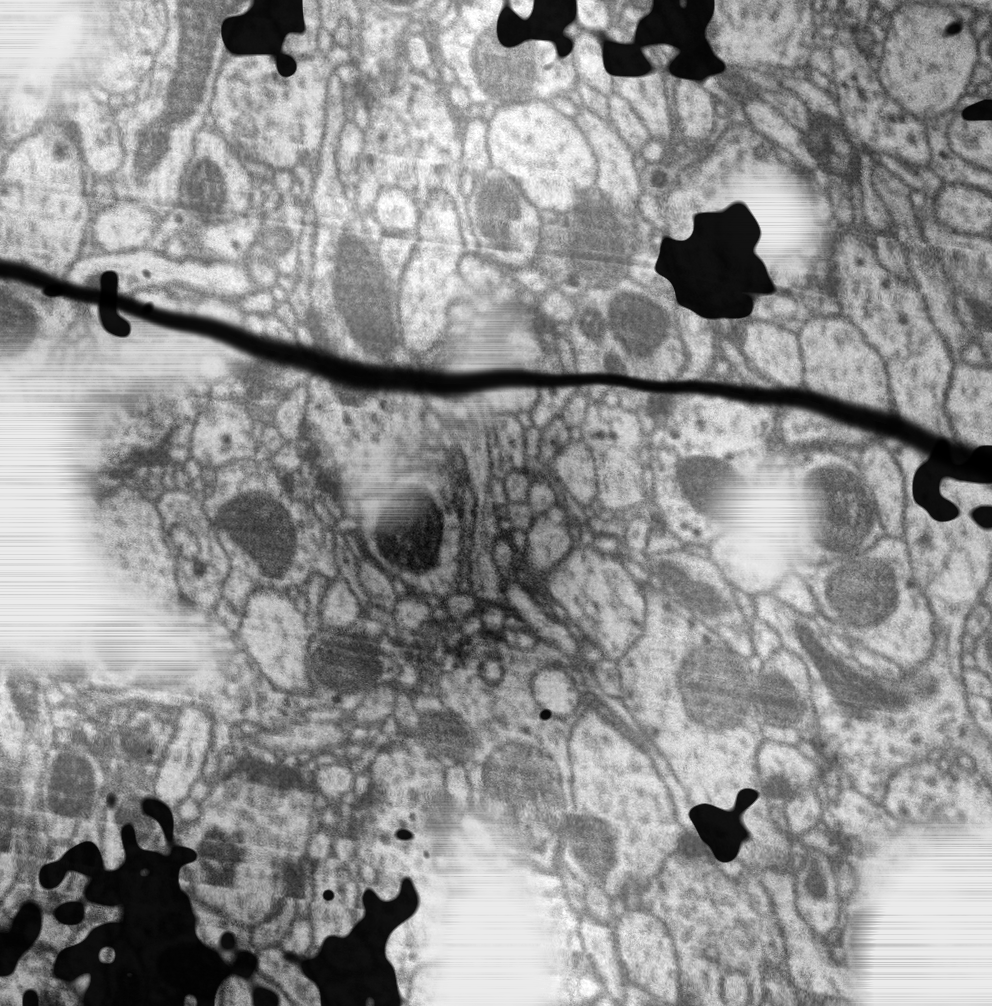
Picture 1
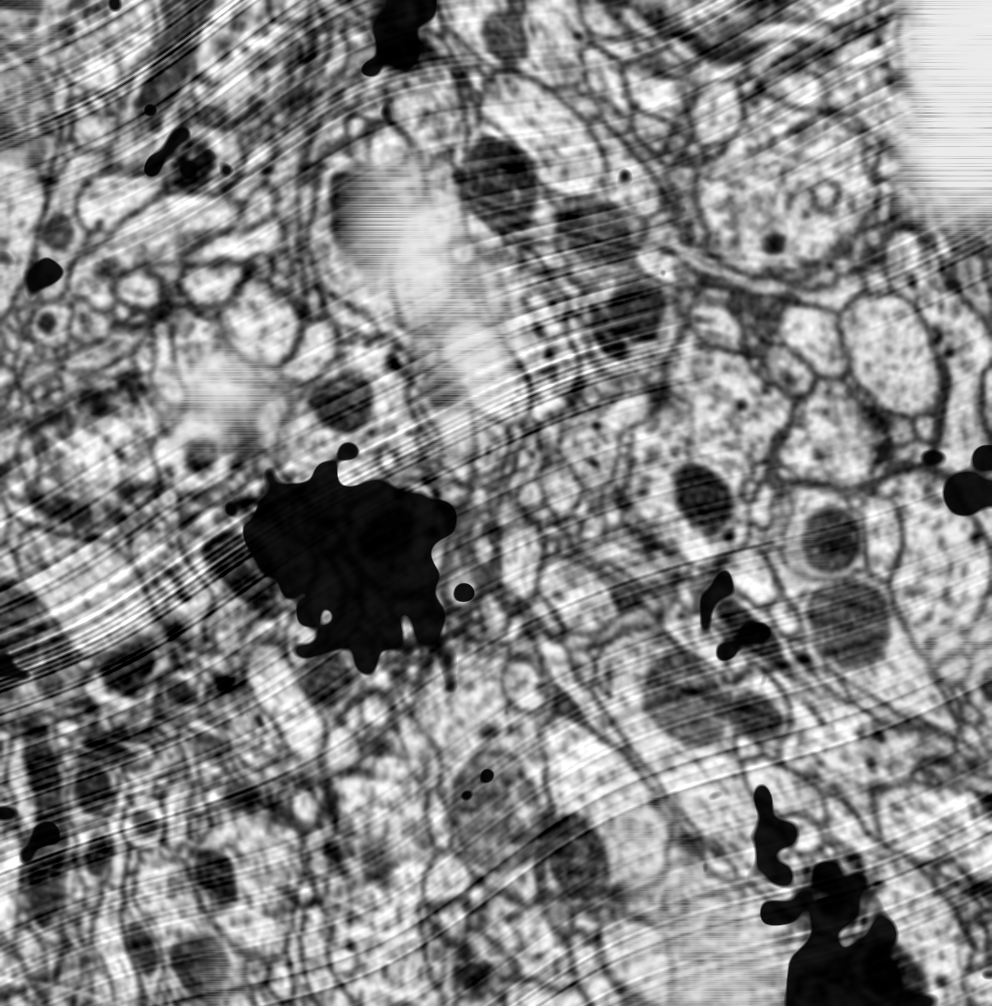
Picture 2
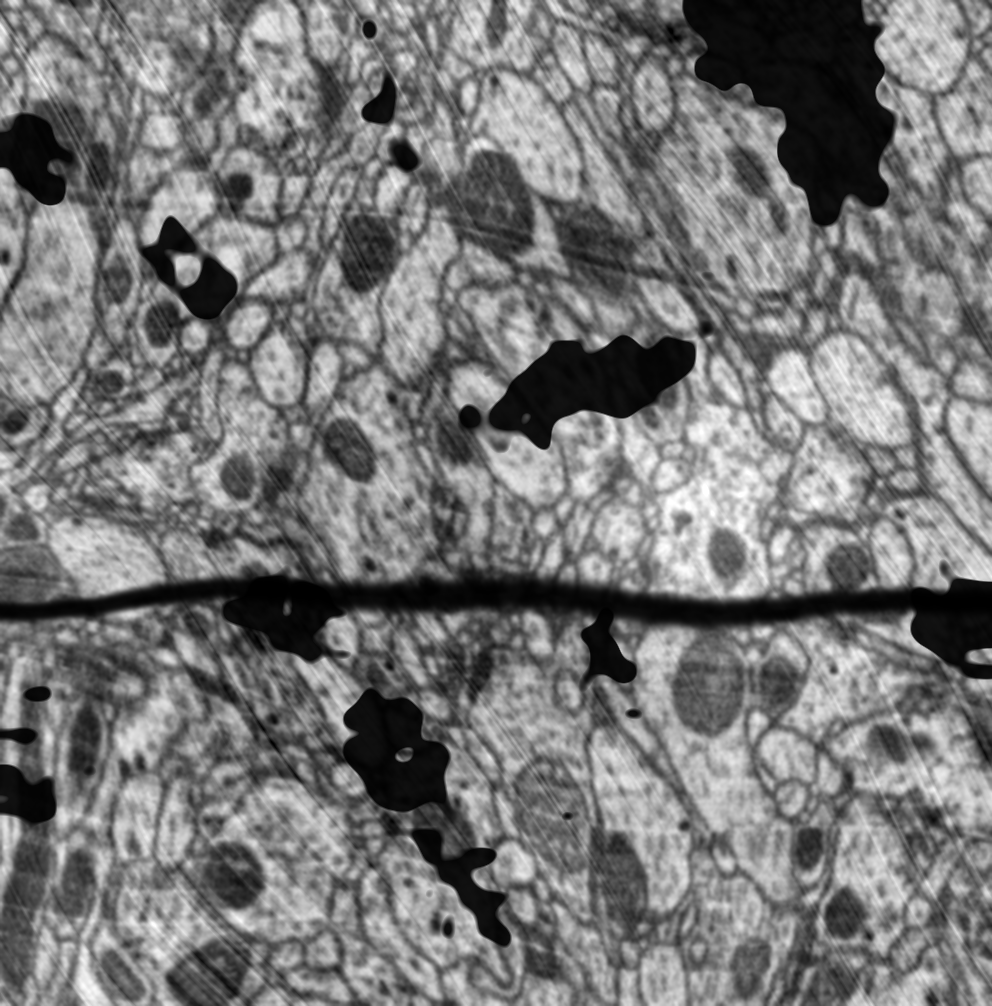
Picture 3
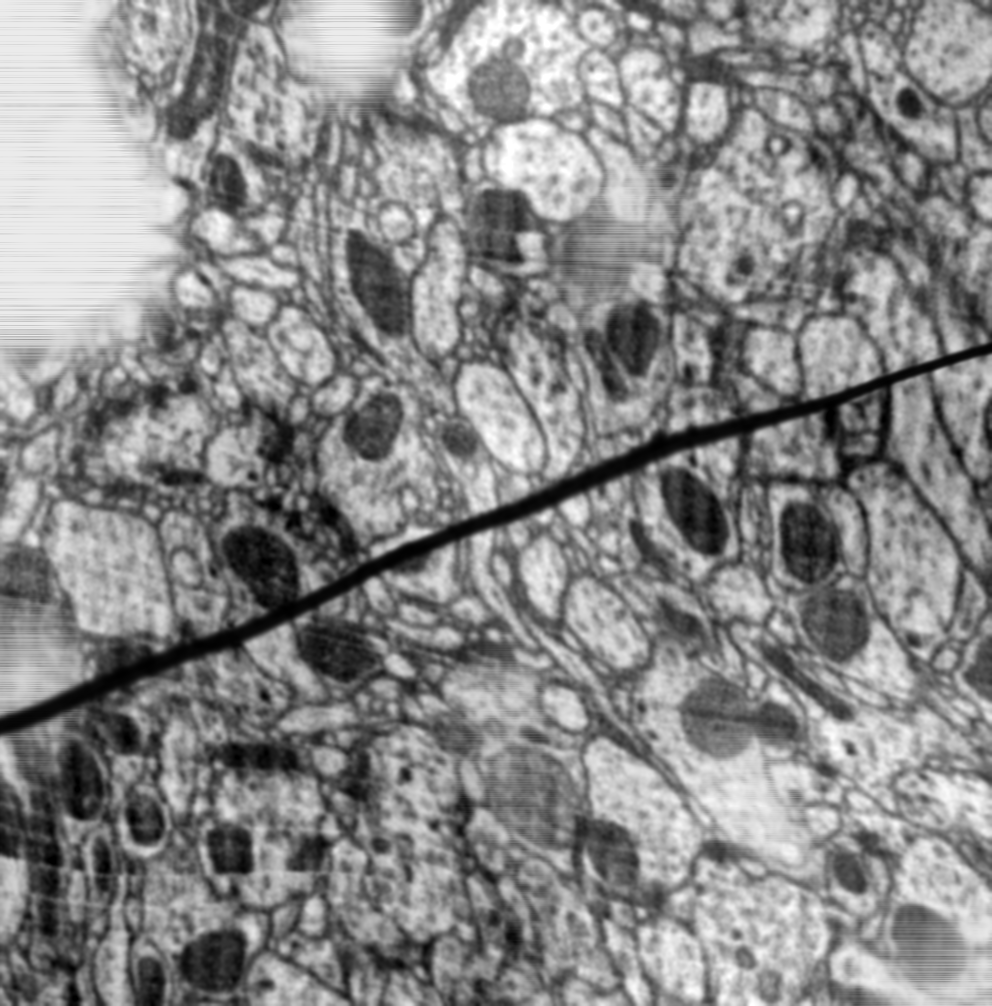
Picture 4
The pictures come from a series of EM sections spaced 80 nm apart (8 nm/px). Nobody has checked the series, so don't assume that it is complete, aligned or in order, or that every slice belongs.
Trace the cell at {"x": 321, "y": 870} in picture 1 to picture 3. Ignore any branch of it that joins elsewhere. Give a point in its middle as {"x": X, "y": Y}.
{"x": 385, "y": 933}

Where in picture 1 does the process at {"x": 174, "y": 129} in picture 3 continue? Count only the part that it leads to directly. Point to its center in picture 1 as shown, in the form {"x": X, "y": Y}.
{"x": 98, "y": 136}

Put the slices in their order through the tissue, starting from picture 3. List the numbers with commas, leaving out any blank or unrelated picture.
3, 2, 4, 1

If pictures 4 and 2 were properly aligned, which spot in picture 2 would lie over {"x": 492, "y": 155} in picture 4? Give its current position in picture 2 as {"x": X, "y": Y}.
{"x": 494, "y": 102}

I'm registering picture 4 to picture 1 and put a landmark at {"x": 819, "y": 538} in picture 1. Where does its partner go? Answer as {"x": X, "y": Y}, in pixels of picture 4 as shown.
{"x": 790, "y": 572}

